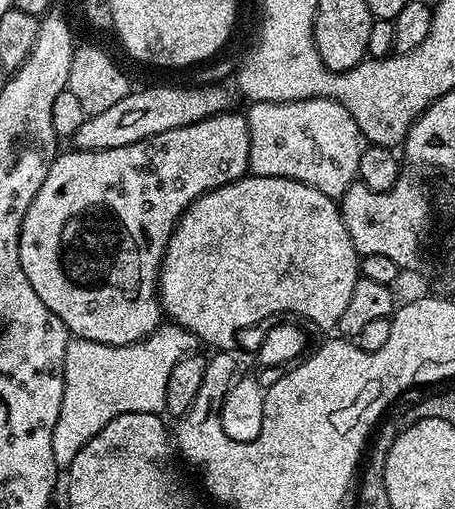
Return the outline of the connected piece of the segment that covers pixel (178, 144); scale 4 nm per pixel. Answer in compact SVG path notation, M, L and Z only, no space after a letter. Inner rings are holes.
M230 112L216 114L195 124L187 124L183 128L171 128L167 132L159 132L159 136L151 136L147 140L139 140L135 144L127 144L123 148L107 148L106 150L78 150L58 153L54 158L47 176L43 176L43 184L39 184L39 192L35 192L35 200L31 200L31 208L27 208L27 216L23 216L23 224L19 232L19 264L23 264L23 272L27 272L27 280L31 280L31 288L39 295L39 300L55 312L63 320L73 338L95 340L99 344L122 346L139 342L158 329L163 322L163 311L157 292L157 278L161 274L161 261L169 238L173 234L177 222L183 212L199 196L211 192L228 182L246 177L249 168L249 120L244 113Z

